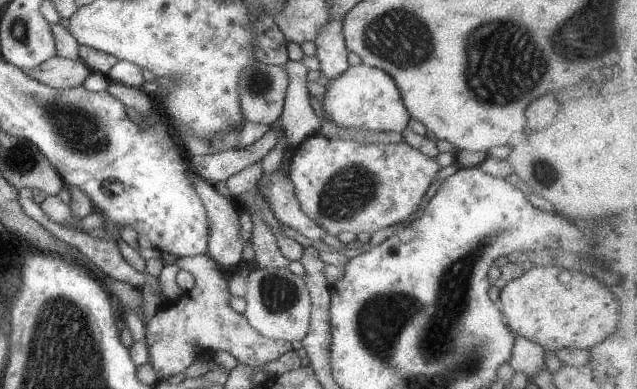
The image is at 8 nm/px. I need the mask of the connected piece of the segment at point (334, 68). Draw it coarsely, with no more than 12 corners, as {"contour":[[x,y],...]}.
{"contour":[[332,20],[315,41],[319,70],[329,82],[349,68],[343,20]]}

